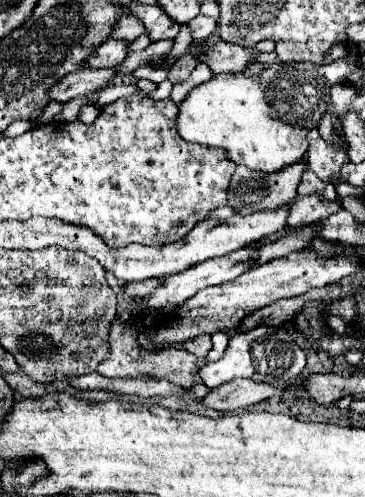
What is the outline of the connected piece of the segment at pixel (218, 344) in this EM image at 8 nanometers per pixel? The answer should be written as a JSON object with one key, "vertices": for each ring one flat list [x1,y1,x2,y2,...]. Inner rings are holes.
{"vertices":[[214,333,212,335,212,343,214,347,210,349,210,353,206,355,206,361,216,361,224,351,226,351,226,345,228,345,228,333]]}

